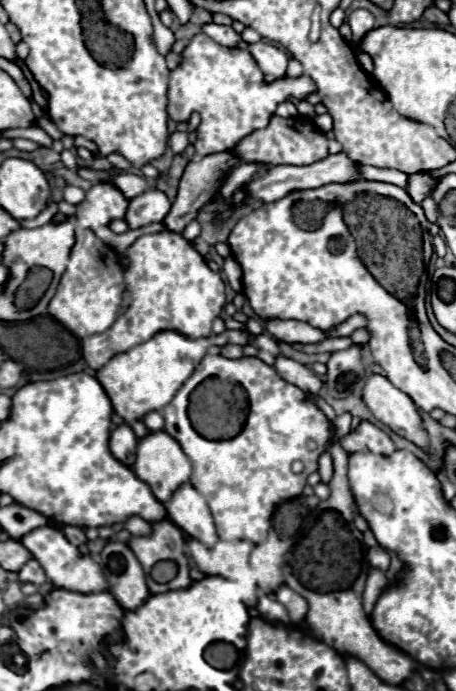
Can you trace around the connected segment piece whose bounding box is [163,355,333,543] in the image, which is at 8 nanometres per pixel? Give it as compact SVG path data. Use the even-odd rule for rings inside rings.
M205 355L193 375L175 393L173 401L165 405L163 417L165 431L181 445L193 465L191 485L205 497L217 533L223 539L247 539L251 543L267 539L275 507L281 501L301 495L307 477L317 471L317 459L333 439L333 425L313 399L281 379L259 357L227 359L223 355ZM207 377L237 381L249 395L247 423L233 439L205 439L189 421L189 393Z

